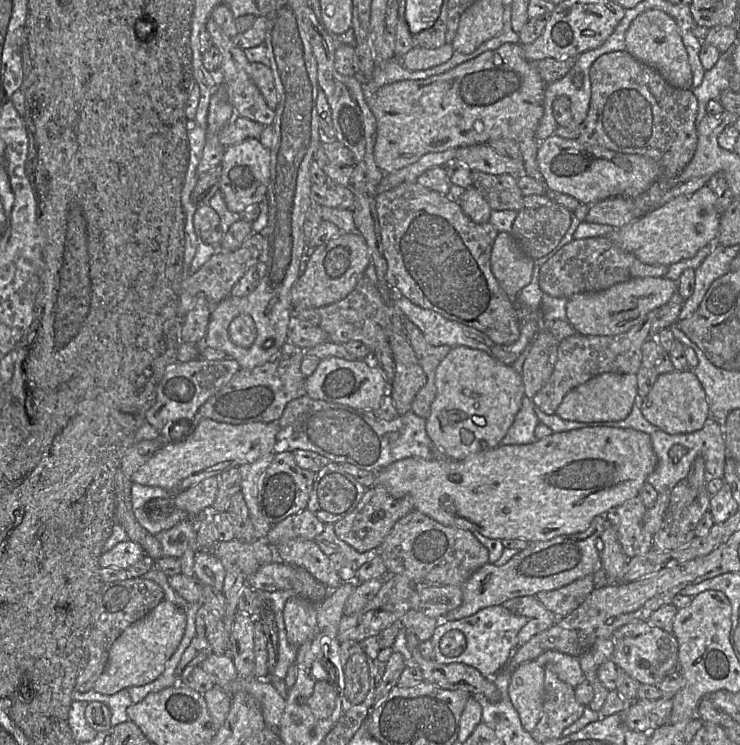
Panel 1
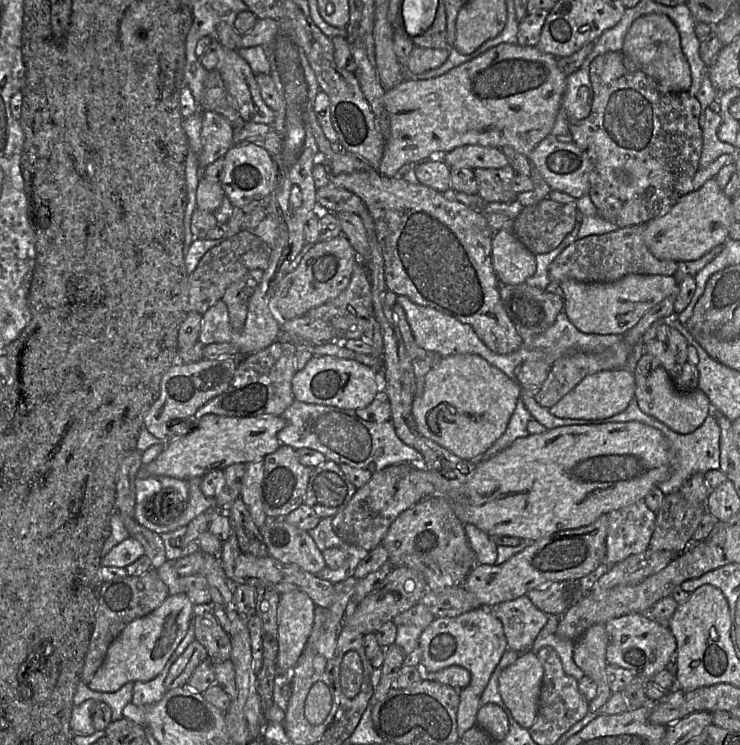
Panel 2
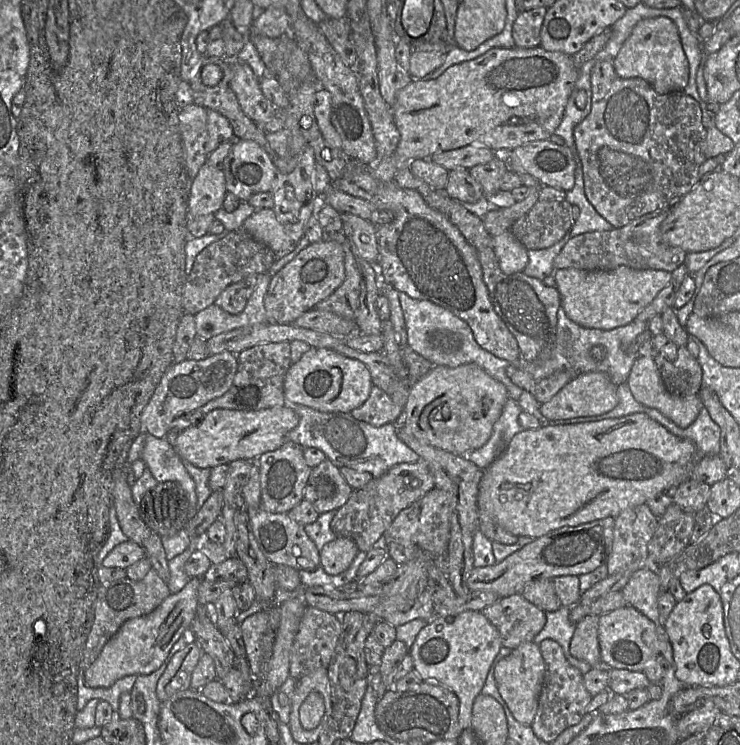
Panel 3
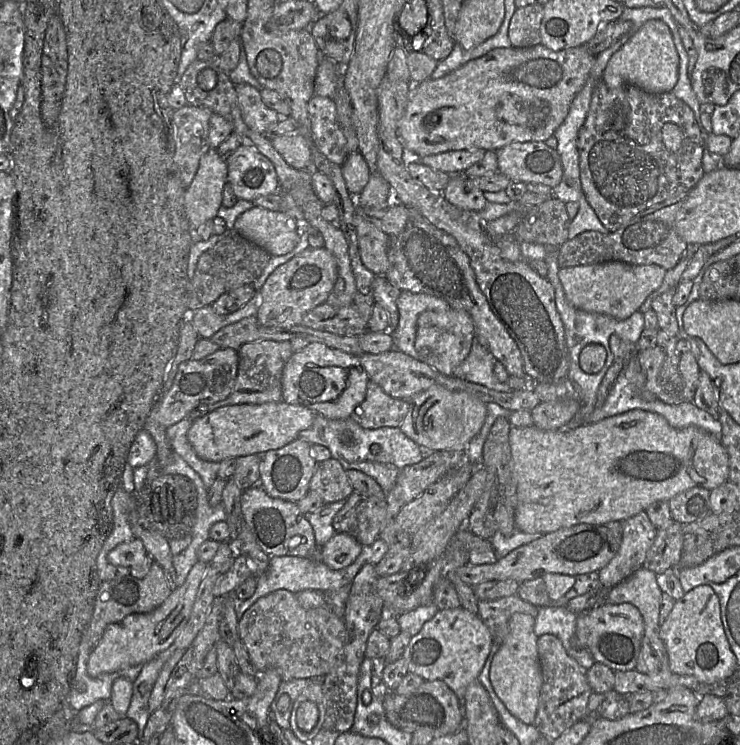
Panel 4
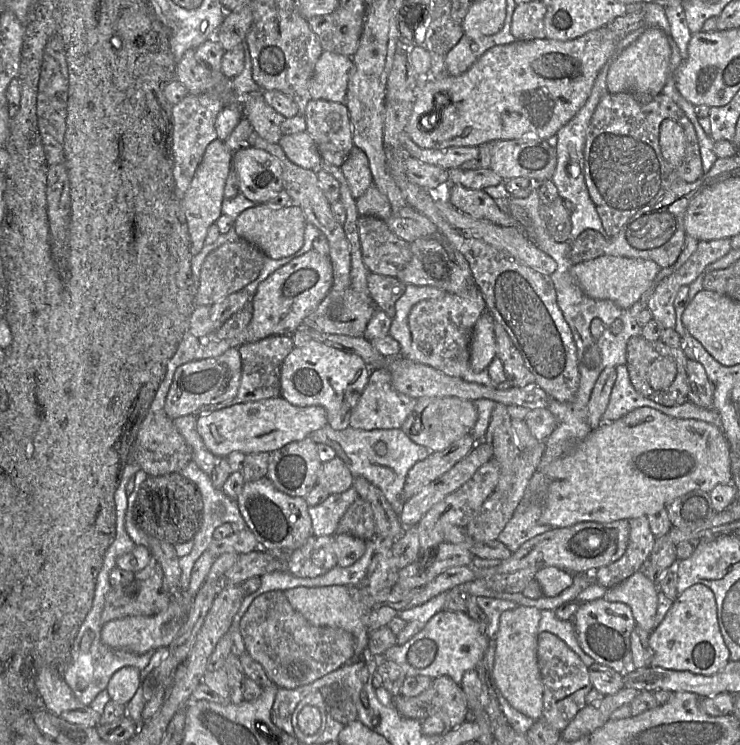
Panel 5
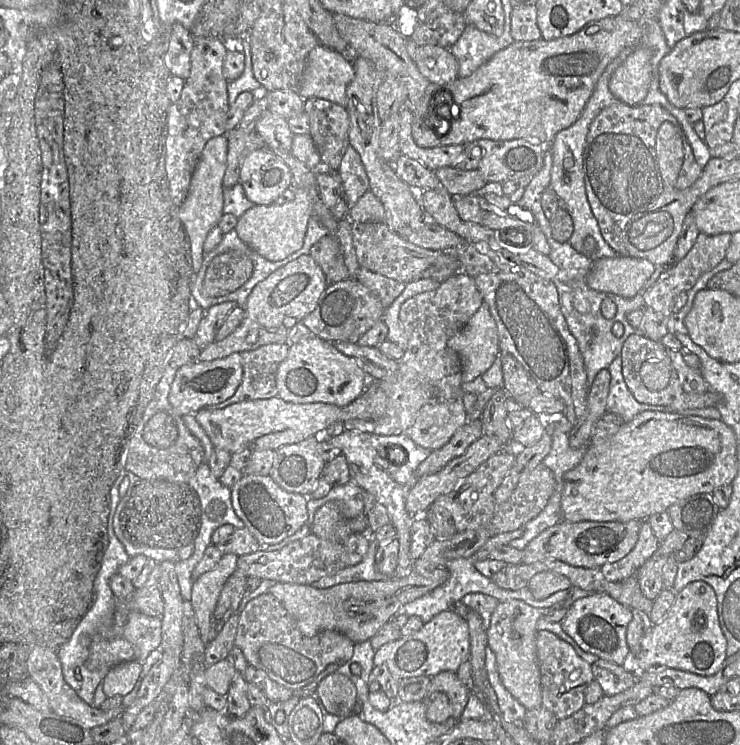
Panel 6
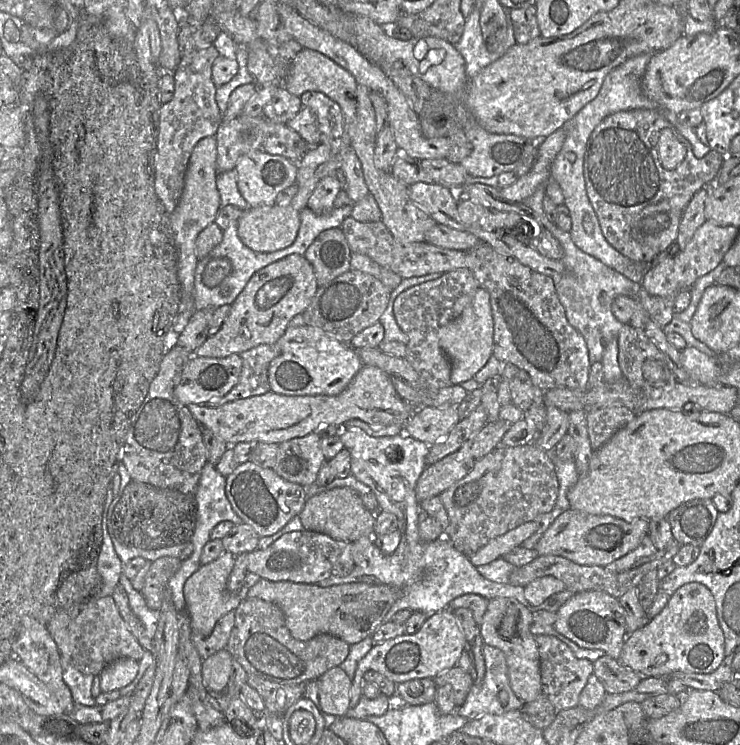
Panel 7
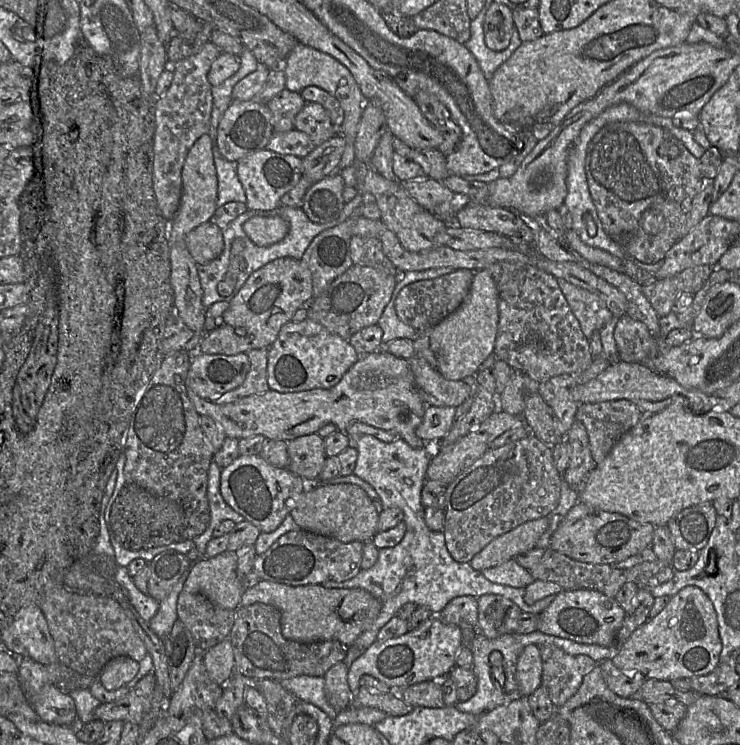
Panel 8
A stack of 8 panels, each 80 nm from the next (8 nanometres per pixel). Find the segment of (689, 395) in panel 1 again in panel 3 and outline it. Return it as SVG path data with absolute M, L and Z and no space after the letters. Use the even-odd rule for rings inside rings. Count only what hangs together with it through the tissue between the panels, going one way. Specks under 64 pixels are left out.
M637 357L626 384L640 404L654 408L681 428L687 428L703 409L698 395L677 397L665 388L652 357Z

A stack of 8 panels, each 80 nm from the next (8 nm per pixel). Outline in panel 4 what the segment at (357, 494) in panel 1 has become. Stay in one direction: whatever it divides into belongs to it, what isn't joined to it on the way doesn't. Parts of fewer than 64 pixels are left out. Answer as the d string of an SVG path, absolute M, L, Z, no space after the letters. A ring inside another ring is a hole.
M330 457L317 462L309 491L318 494L324 503L332 503L347 499L354 490L341 463Z

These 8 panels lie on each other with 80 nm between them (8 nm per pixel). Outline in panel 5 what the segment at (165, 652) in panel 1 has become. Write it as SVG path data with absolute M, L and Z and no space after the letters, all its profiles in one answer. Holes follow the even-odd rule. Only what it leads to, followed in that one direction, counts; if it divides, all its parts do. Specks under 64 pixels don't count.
M208 550L204 551L192 568L188 589L186 591L179 591L179 593L172 598L168 607L160 613L148 617L128 616L105 623L101 630L102 643L112 649L128 649L136 654L145 654L168 646L177 636L188 613L190 603L206 580L215 559L216 557Z

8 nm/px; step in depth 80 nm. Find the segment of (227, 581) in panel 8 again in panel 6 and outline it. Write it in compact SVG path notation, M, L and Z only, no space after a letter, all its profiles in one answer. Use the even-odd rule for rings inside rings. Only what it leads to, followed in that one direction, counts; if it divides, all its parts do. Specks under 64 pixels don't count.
M223 554L211 570L193 581L190 603L204 643L212 641L217 634L213 613L225 582L237 570L237 559L235 554Z

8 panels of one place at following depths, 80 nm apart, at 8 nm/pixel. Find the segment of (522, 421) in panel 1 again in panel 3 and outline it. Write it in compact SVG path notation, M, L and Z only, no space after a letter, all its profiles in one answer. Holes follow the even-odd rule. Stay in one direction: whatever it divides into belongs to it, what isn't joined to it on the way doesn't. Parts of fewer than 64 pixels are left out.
M508 399L499 419L493 426L490 439L482 447L468 453L467 459L482 470L487 468L497 457L503 454L513 436L523 430L518 422L521 412L522 409L517 401Z

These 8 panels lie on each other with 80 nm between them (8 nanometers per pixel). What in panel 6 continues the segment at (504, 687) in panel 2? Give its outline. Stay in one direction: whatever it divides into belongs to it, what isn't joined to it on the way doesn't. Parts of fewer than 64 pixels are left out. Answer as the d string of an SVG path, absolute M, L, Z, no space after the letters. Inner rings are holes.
M511 599L498 603L486 629L488 646L495 654L498 673L503 685L527 710L542 705L536 627L542 615L542 609L532 607L521 600Z

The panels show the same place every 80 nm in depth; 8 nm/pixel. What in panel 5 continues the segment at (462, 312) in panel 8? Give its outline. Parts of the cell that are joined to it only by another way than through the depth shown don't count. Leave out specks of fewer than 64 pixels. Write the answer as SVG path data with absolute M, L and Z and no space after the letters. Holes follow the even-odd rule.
M488 311L483 312L475 323L470 343L470 368L480 372L496 357L494 319Z

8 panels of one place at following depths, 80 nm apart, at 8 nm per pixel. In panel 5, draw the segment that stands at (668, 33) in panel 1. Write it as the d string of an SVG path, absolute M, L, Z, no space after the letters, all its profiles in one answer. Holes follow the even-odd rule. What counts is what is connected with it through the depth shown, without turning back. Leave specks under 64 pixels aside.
M659 28L646 29L632 44L623 49L612 62L606 86L609 94L630 93L639 101L649 101L662 93L670 75L671 47Z

